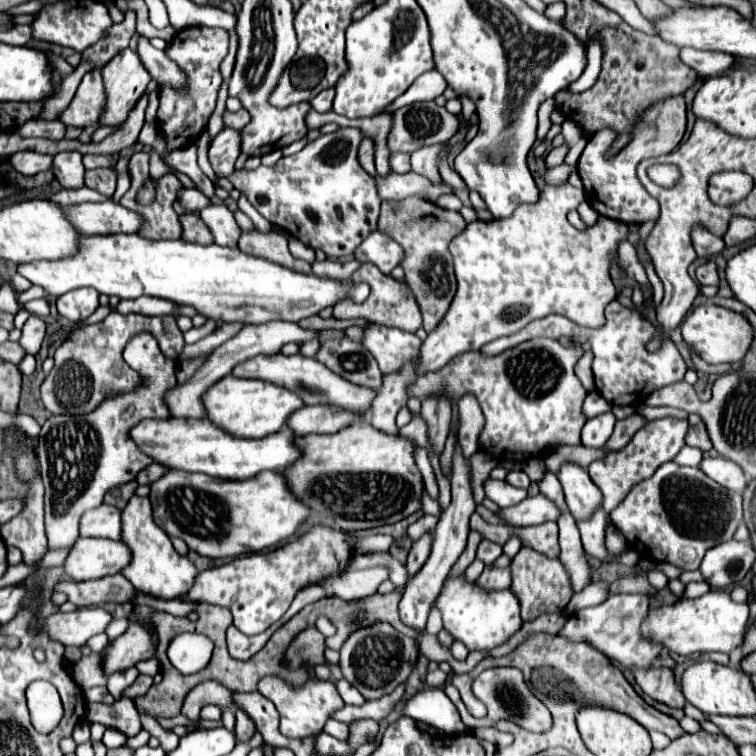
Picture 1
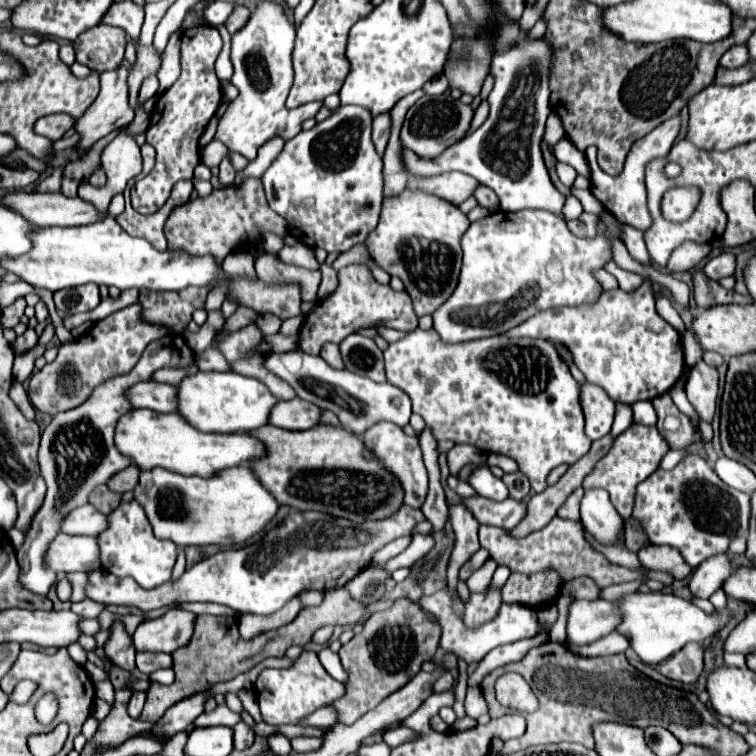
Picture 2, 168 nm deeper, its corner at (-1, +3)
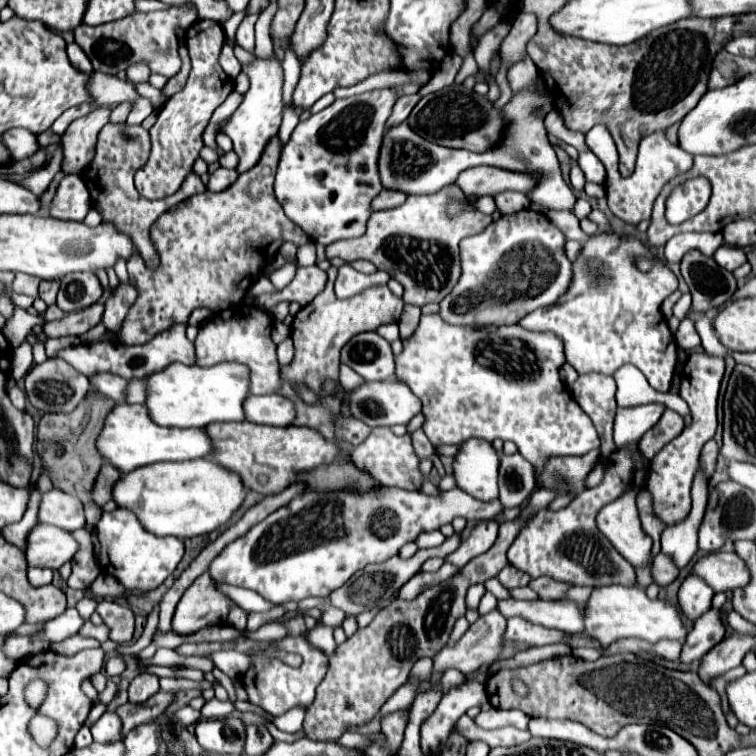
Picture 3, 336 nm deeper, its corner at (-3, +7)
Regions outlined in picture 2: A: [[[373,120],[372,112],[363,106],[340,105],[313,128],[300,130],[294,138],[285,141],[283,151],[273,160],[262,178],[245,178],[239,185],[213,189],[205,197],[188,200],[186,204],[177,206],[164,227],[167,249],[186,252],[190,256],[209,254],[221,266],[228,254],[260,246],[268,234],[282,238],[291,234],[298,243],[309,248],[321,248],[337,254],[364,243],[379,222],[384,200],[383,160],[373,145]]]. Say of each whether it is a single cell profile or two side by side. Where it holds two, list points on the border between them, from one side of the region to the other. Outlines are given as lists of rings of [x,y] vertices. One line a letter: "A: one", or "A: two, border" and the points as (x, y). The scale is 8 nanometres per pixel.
A: two, border (262, 178), (261, 183), (266, 202), (287, 221), (288, 233)

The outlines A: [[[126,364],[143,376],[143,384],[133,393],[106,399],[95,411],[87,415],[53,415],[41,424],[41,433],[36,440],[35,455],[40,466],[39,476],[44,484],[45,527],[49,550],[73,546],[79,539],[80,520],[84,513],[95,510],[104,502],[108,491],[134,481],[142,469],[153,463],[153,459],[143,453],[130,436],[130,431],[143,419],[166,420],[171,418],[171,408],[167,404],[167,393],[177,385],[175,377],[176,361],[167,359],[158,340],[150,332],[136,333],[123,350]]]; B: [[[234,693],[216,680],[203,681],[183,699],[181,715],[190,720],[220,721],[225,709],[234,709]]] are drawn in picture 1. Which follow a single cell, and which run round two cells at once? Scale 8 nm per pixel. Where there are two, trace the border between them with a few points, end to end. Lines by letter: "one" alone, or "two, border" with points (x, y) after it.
A: one
B: two, border (223, 709), (217, 704), (206, 704), (199, 711), (199, 718)

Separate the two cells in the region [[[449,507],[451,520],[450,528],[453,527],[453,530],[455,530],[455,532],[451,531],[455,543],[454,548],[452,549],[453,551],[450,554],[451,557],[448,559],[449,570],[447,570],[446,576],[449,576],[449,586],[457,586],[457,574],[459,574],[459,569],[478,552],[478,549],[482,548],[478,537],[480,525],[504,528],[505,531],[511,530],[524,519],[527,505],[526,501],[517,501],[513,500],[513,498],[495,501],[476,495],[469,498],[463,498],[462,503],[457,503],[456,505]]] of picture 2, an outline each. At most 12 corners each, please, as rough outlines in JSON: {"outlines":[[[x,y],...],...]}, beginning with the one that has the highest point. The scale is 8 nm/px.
{"outlines":[[[476,495],[462,503],[480,525],[515,528],[526,501]],[[463,503],[449,507],[455,543],[448,559],[449,586],[482,548],[480,524]]]}

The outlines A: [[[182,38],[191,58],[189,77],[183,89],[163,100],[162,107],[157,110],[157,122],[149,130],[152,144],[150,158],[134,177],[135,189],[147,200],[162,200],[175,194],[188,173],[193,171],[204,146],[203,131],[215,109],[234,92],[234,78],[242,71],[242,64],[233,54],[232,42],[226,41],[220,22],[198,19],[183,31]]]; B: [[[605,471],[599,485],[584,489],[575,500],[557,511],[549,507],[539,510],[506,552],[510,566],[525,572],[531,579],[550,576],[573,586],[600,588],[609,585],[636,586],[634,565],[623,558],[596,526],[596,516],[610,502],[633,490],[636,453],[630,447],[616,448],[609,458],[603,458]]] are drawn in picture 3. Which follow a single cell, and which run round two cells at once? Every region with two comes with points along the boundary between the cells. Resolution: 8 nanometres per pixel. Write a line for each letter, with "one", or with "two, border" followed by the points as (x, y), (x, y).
A: two, border (225, 40), (219, 52), (218, 62), (220, 67), (233, 79)
B: one

